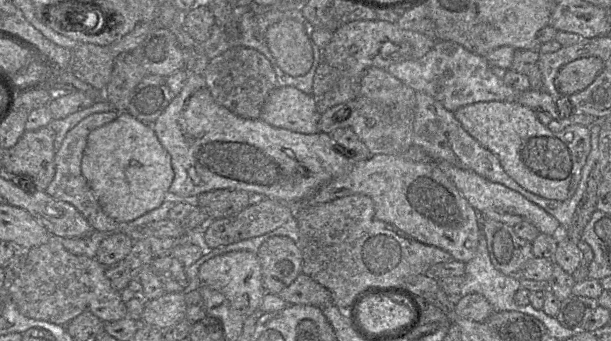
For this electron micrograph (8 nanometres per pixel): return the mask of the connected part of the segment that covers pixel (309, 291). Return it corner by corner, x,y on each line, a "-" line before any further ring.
303,272
278,295
292,305
310,305
322,309
332,303
330,292

